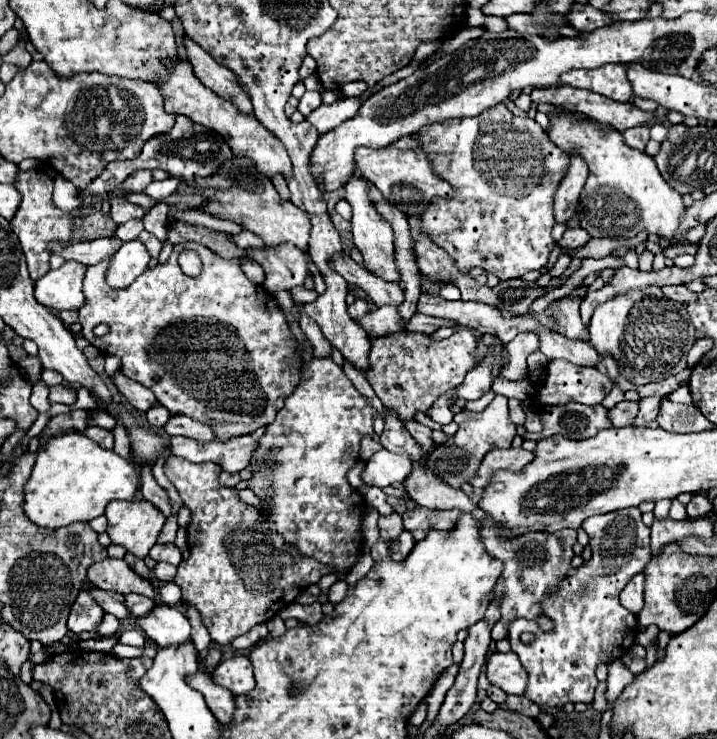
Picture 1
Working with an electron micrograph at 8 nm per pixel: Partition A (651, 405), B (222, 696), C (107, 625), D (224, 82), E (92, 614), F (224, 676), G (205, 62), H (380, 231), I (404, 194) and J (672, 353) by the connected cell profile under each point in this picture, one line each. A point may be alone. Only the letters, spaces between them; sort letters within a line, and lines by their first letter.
A
B
C
D G
E
F
H
I
J

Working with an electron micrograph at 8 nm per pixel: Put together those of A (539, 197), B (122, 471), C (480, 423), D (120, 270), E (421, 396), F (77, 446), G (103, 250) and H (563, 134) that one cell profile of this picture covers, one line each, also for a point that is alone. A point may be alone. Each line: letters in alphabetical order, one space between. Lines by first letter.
A
B F
C
D
E
G
H

